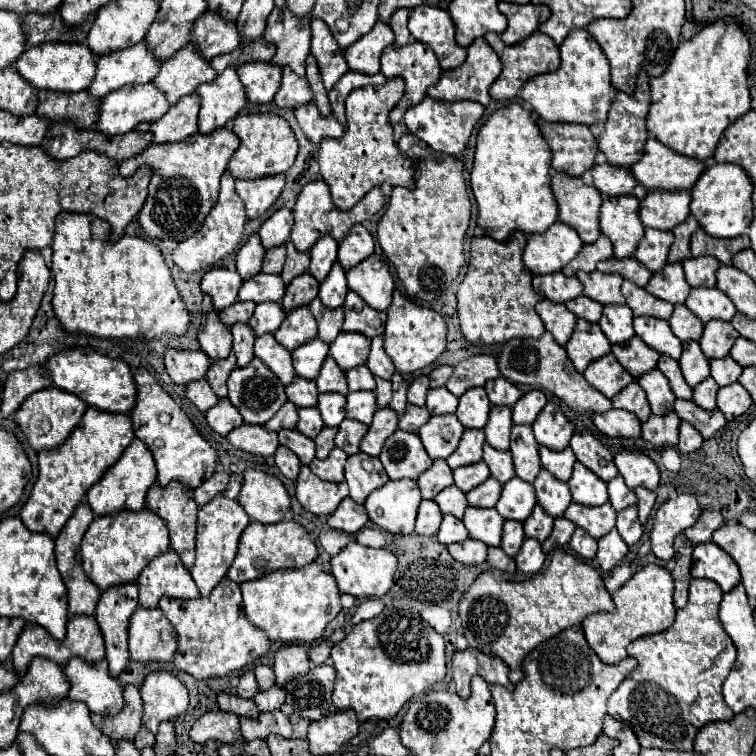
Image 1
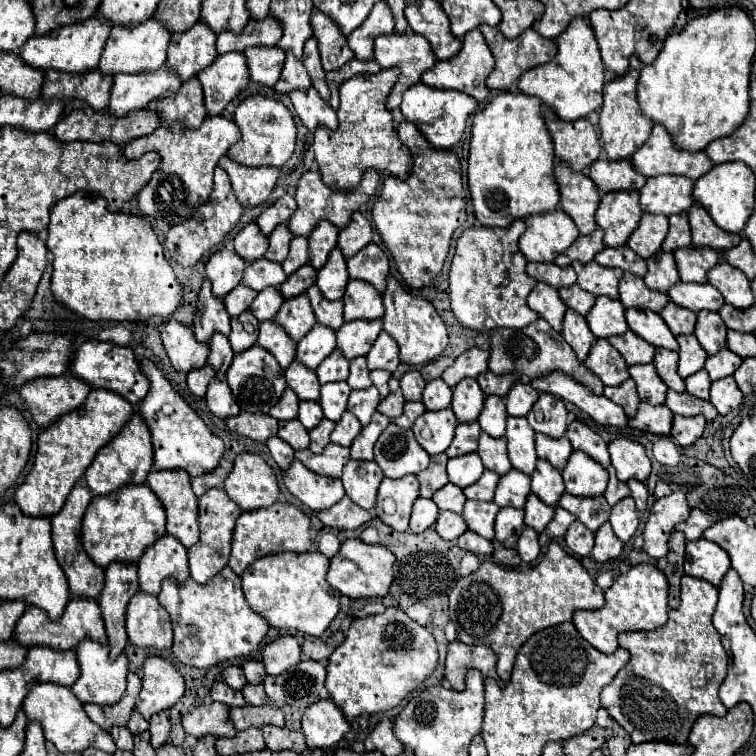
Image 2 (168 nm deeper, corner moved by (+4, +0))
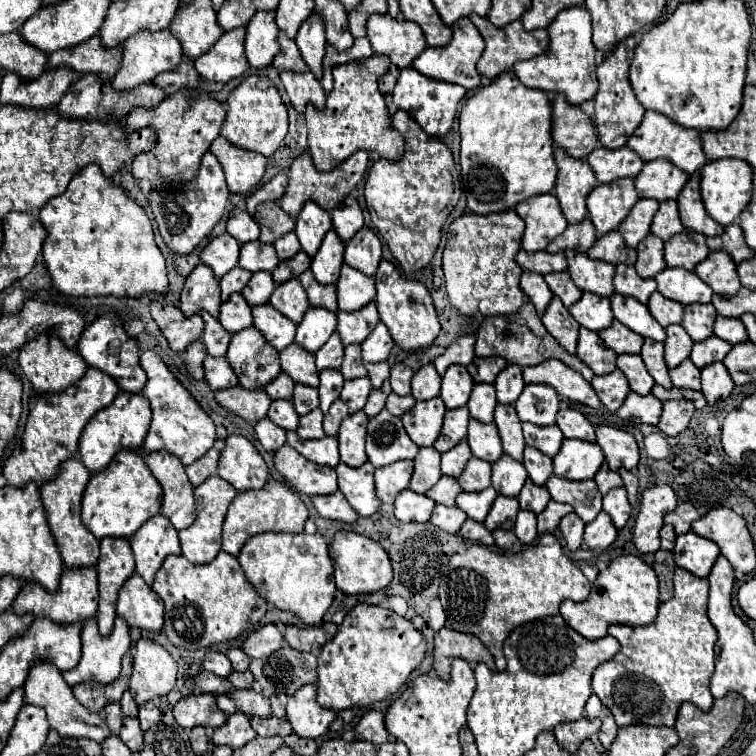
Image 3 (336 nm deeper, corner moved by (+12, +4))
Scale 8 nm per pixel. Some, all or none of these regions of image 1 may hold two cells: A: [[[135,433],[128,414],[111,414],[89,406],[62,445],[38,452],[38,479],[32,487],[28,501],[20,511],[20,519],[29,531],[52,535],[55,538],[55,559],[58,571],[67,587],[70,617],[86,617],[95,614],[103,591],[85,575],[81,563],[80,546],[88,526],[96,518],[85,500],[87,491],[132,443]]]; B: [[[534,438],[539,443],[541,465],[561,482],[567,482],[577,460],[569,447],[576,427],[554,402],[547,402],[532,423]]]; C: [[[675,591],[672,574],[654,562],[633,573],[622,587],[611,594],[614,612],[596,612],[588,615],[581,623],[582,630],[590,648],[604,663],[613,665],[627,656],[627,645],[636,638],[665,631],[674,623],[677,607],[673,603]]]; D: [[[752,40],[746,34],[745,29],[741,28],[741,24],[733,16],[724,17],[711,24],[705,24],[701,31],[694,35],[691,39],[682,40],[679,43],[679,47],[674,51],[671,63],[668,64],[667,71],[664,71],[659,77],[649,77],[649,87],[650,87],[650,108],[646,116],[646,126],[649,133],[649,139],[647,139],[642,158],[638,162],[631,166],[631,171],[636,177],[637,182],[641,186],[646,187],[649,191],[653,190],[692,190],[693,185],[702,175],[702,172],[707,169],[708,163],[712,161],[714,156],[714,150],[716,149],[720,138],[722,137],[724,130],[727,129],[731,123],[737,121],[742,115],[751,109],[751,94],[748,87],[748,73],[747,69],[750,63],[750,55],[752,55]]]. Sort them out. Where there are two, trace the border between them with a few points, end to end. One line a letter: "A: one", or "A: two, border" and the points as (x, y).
A: two, border (84, 499), (65, 522), (55, 538)
B: two, border (539, 445), (543, 444), (553, 450), (561, 450), (568, 447)
C: one
D: two, border (649, 136), (654, 136), (681, 154), (704, 160), (707, 163)

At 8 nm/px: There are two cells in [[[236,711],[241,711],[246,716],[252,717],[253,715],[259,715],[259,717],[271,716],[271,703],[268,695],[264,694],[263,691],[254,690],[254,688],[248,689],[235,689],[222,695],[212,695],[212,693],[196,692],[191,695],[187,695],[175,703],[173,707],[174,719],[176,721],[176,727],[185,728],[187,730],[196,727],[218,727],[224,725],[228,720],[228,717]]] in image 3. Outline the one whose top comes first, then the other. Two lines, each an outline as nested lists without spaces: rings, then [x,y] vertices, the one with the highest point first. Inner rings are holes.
[[[233,688],[222,695],[217,695],[216,704],[223,713],[229,716],[236,711],[244,712],[248,718],[253,715],[271,716],[271,703],[268,695],[263,691],[254,690],[254,688]]]
[[[196,692],[180,699],[173,707],[173,714],[176,727],[187,730],[209,725],[217,729],[224,725],[229,717],[217,707],[215,695],[203,692]]]

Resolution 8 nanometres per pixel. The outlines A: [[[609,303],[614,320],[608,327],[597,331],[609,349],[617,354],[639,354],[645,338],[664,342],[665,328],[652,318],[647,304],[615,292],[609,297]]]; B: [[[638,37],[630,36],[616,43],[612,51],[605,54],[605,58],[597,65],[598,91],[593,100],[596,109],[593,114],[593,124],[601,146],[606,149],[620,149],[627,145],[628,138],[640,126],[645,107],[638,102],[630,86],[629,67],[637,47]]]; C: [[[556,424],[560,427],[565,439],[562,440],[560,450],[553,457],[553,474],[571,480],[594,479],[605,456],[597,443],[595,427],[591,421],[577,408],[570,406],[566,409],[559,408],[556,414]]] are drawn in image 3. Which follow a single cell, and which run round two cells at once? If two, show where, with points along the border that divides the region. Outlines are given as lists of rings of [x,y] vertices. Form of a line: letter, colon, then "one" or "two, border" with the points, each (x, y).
A: two, border (614, 318), (629, 328), (644, 338)
B: one
C: two, border (565, 438), (580, 438), (596, 442)

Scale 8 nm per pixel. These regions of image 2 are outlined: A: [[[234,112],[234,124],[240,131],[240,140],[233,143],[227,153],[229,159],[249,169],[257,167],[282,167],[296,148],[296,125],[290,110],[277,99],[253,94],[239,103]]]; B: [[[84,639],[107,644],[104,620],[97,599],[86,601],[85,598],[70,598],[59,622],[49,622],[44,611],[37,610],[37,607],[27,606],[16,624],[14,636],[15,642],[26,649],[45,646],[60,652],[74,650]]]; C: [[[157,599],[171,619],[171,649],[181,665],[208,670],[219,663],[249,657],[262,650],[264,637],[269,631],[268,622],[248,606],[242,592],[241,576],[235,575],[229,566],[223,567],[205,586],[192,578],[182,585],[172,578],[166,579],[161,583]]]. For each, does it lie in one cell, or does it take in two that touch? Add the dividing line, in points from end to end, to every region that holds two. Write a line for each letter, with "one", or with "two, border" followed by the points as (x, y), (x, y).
A: one
B: one
C: one

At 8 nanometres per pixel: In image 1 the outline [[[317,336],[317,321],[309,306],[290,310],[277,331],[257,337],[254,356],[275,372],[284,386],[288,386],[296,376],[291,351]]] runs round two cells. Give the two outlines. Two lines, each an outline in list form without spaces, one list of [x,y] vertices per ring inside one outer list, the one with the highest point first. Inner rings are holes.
[[[303,306],[288,311],[284,322],[273,334],[278,342],[291,352],[296,347],[317,338],[317,321],[313,318],[309,306]]]
[[[265,334],[257,337],[254,345],[254,356],[262,362],[280,379],[284,386],[288,386],[296,376],[291,352],[274,337]]]

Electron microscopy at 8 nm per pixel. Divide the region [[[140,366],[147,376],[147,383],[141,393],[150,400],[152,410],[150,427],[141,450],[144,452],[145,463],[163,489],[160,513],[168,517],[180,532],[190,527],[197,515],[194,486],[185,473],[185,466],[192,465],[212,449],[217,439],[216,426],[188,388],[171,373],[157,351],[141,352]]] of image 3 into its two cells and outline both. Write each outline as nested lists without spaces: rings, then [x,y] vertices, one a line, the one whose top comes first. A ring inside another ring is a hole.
[[[157,351],[141,352],[140,366],[147,376],[142,395],[150,400],[152,415],[148,434],[142,442],[144,454],[169,451],[177,456],[184,466],[192,465],[202,455],[208,453],[217,439],[216,426],[209,413],[199,405],[188,388],[171,373]]]
[[[169,451],[144,454],[145,463],[163,489],[160,513],[180,532],[190,527],[196,518],[194,486],[190,483],[185,466]]]

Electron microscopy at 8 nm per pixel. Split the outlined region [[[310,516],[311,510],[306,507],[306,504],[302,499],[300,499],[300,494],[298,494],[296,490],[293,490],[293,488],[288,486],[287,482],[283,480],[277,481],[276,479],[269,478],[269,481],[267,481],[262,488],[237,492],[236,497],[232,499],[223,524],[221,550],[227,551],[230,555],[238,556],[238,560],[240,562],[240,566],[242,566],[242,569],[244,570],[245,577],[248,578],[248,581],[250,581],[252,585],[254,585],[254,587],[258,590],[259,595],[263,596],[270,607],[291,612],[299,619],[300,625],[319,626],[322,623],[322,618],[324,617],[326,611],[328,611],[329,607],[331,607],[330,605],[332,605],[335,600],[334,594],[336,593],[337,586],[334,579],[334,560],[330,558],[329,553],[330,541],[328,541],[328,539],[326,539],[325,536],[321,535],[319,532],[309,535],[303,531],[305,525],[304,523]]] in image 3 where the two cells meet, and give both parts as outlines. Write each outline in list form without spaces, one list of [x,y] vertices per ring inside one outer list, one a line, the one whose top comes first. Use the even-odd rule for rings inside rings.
[[[269,478],[260,489],[237,492],[228,507],[221,536],[221,550],[238,556],[247,539],[257,533],[300,533],[305,521],[311,516],[311,510],[300,499],[300,494],[287,482]]]
[[[316,532],[313,535],[305,533],[257,533],[247,539],[238,555],[240,566],[244,570],[245,577],[263,596],[270,607],[278,610],[289,611],[296,616],[300,625],[319,626],[322,623],[326,611],[335,600],[337,586],[334,579],[334,560],[330,558],[330,541]]]

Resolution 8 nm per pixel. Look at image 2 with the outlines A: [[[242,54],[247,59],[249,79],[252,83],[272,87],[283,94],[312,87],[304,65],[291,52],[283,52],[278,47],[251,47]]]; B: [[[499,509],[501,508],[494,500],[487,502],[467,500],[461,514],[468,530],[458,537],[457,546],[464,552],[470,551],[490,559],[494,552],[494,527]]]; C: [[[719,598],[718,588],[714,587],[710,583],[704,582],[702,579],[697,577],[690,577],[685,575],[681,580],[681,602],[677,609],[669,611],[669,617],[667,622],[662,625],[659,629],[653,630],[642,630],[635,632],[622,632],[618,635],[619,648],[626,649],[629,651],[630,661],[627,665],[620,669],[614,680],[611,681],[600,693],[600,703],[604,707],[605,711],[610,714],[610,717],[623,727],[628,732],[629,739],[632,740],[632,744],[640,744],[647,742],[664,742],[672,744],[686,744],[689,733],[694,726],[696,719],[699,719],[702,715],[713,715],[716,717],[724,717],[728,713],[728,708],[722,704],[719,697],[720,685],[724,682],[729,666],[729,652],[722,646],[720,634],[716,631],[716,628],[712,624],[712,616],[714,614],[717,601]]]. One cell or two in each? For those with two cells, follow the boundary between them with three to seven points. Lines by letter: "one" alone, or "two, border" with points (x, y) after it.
A: two, border (285, 52), (284, 62), (274, 87)
B: two, border (468, 530), (472, 530), (492, 542)
C: one

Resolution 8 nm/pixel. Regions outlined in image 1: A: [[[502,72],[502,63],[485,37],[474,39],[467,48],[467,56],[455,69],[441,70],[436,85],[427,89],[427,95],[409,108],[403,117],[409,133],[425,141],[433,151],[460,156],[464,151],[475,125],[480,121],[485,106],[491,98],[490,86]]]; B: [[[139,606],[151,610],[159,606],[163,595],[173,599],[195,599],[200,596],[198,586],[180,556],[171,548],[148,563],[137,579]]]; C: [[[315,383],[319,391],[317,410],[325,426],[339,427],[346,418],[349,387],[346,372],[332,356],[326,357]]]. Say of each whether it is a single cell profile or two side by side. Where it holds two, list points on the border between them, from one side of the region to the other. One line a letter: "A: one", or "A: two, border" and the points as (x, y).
A: two, border (427, 93), (438, 100), (476, 100), (484, 106)
B: one
C: two, border (319, 393), (336, 392), (346, 396)

